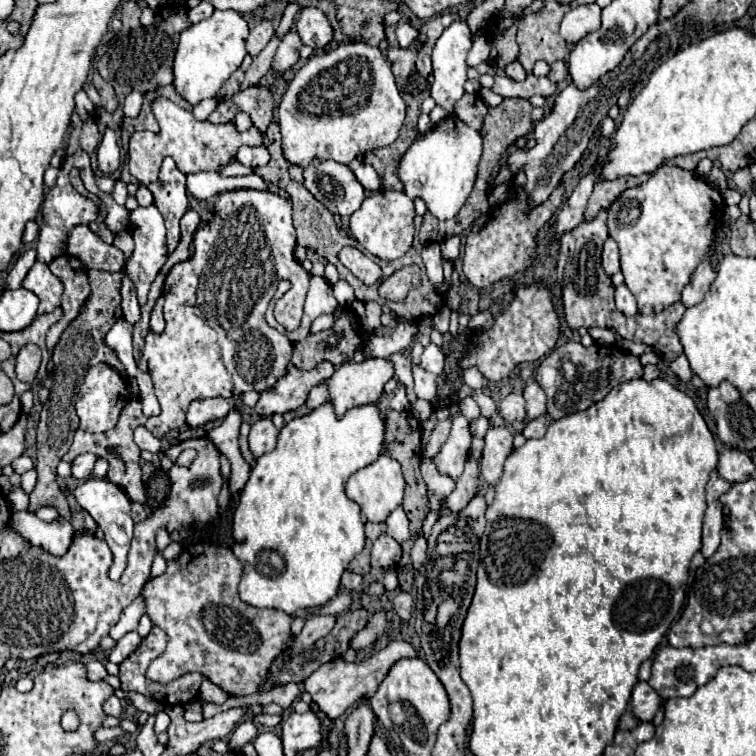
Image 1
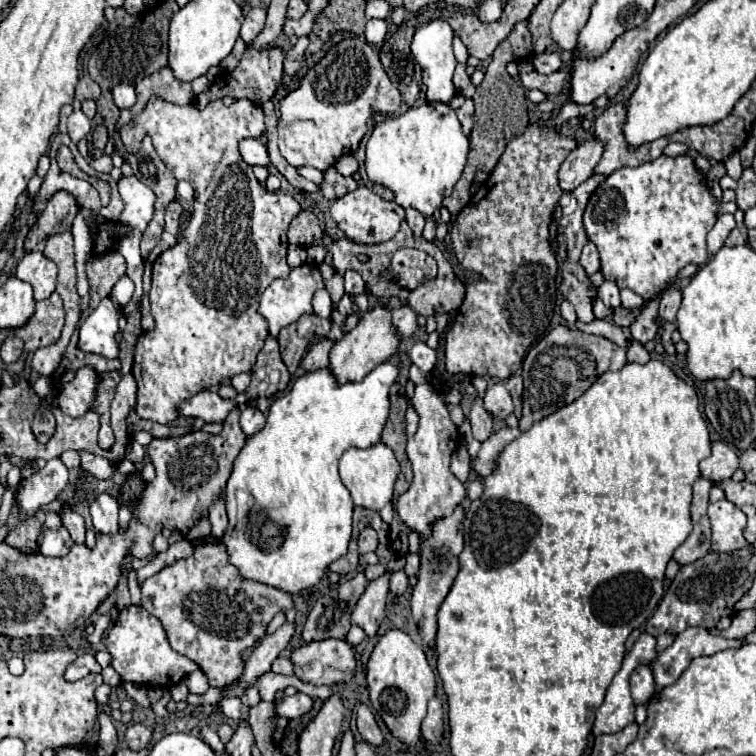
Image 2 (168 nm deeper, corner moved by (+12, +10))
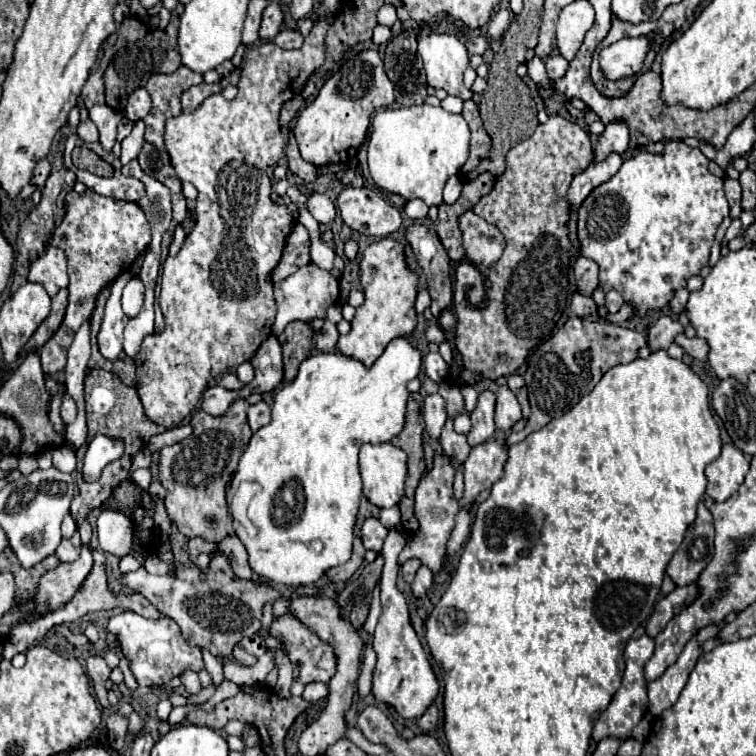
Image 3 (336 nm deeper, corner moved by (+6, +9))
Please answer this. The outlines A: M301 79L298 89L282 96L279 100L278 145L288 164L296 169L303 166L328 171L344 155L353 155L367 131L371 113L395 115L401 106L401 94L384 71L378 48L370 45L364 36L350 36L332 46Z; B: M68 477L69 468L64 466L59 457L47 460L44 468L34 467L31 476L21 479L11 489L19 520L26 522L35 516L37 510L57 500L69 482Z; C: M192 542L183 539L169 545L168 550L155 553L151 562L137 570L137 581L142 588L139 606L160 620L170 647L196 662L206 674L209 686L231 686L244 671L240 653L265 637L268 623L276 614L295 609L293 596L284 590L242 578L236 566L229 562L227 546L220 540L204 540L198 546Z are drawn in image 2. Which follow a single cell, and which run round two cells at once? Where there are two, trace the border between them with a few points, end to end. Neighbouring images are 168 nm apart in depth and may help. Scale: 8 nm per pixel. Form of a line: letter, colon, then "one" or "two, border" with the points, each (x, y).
A: one
B: one
C: two, border (195, 546), (192, 553), (187, 557), (166, 565), (150, 575), (141, 585)

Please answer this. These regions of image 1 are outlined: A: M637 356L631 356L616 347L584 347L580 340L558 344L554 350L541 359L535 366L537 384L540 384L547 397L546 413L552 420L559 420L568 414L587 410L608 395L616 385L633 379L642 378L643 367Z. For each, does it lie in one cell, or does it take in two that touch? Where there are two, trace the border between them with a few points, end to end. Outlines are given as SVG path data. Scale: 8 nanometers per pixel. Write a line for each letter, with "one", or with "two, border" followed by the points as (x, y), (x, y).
A: one

